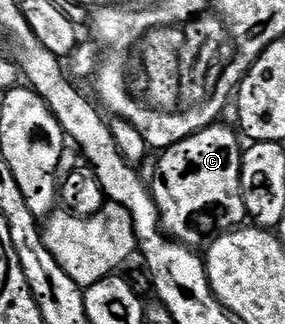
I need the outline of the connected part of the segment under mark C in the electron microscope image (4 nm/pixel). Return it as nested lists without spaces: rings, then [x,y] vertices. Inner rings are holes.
[[[222,124],[208,125],[161,150],[162,158],[154,169],[152,192],[162,229],[171,240],[182,245],[205,246],[208,239],[247,220],[240,187],[244,145],[238,142],[239,134],[233,128]]]

